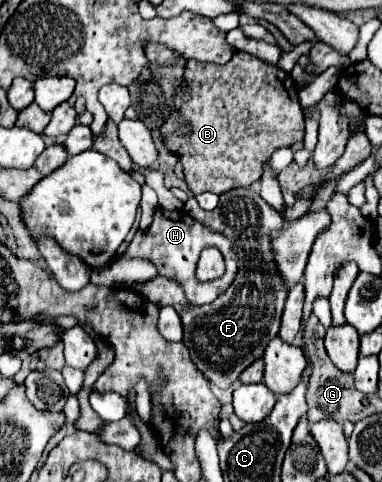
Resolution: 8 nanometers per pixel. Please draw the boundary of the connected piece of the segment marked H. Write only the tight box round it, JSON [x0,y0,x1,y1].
[123,208,237,306]

